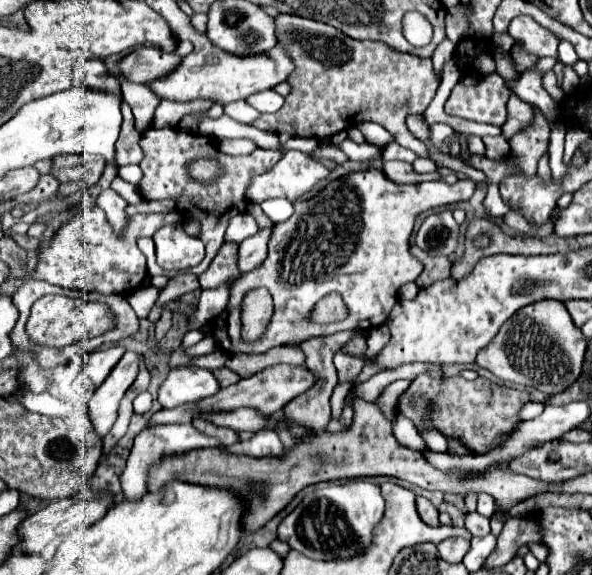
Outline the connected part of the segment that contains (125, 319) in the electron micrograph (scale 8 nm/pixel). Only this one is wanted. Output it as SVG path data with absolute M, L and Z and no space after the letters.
M91 291L91 293L85 293L83 301L93 301L93 297L99 297L99 301L105 301L105 303L111 305L111 309L117 313L117 325L107 335L101 335L101 337L91 339L91 341L81 341L81 349L95 351L101 345L119 343L119 341L131 337L139 329L139 321L137 321L135 311L131 309L131 305L123 305L121 297L117 297L117 295L105 295L105 293L99 293L99 291Z

